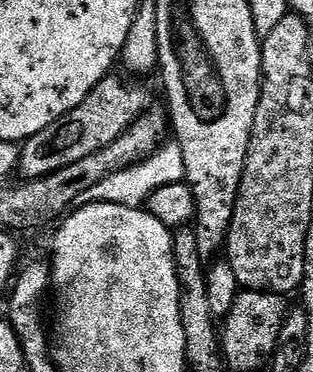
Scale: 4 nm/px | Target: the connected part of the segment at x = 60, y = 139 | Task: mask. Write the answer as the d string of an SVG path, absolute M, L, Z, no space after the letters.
M117 75L104 76L75 110L63 114L20 145L16 171L21 172L24 179L38 180L55 170L63 170L63 166L71 166L71 162L79 162L79 158L87 158L87 154L95 154L95 150L103 150L103 146L111 146L111 142L150 107L149 92L143 85L132 84L124 80L129 78Z

